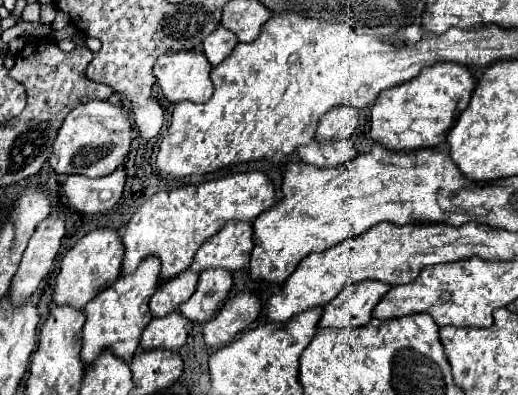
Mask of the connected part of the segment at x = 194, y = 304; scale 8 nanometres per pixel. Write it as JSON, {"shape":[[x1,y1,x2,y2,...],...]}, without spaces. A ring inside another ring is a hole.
{"shape":[[206,268,200,272,196,292,180,306,180,312,192,322,208,322,214,318,218,304,226,300,232,288,232,272,224,268]]}

